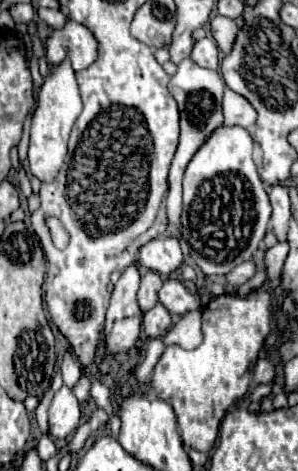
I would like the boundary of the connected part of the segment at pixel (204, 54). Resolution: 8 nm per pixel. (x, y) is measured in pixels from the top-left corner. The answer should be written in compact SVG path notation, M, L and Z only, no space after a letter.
M201 38L195 42L195 48L191 52L191 60L197 62L203 68L217 70L219 68L219 48L213 38Z

